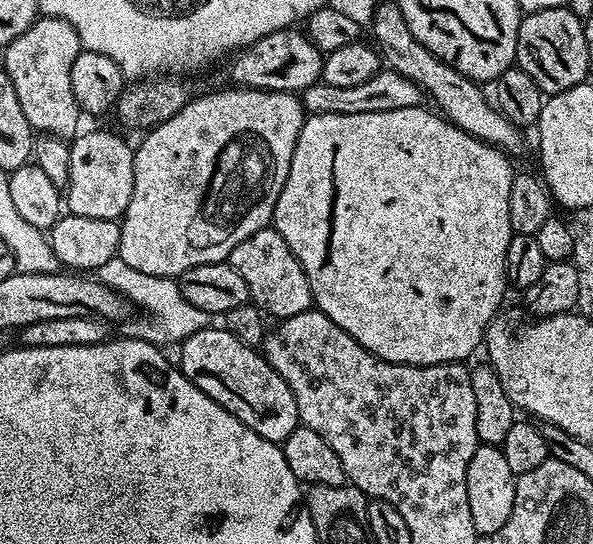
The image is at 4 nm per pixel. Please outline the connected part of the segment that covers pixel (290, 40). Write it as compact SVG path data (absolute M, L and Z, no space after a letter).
M294 26L281 28L233 53L229 61L230 76L234 79L231 81L244 88L301 94L308 86L322 80L323 59L324 54L312 43L305 31Z

